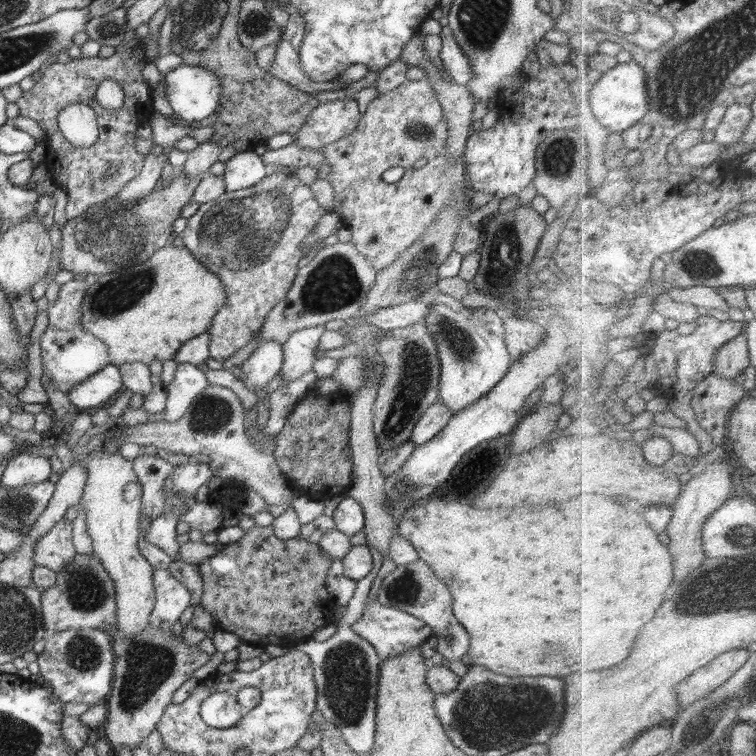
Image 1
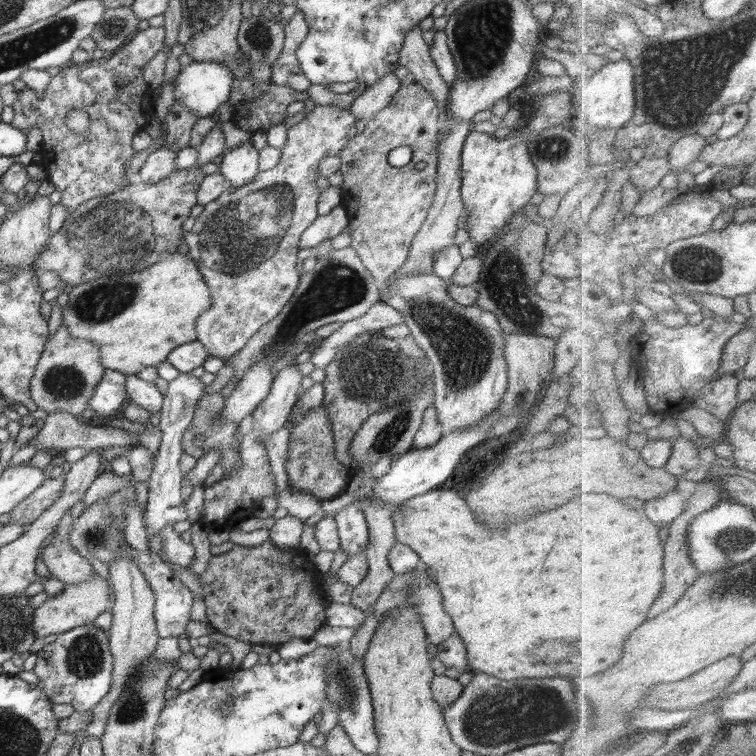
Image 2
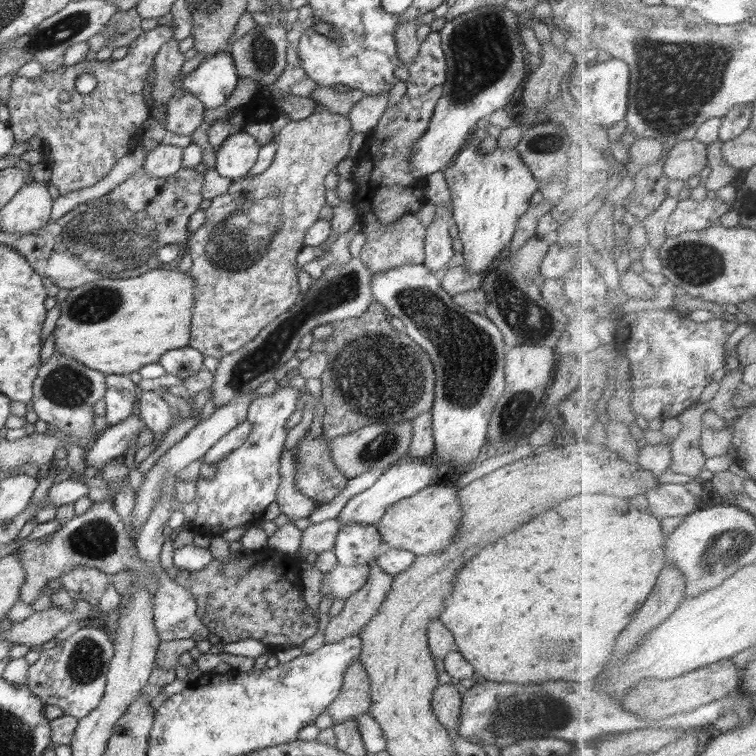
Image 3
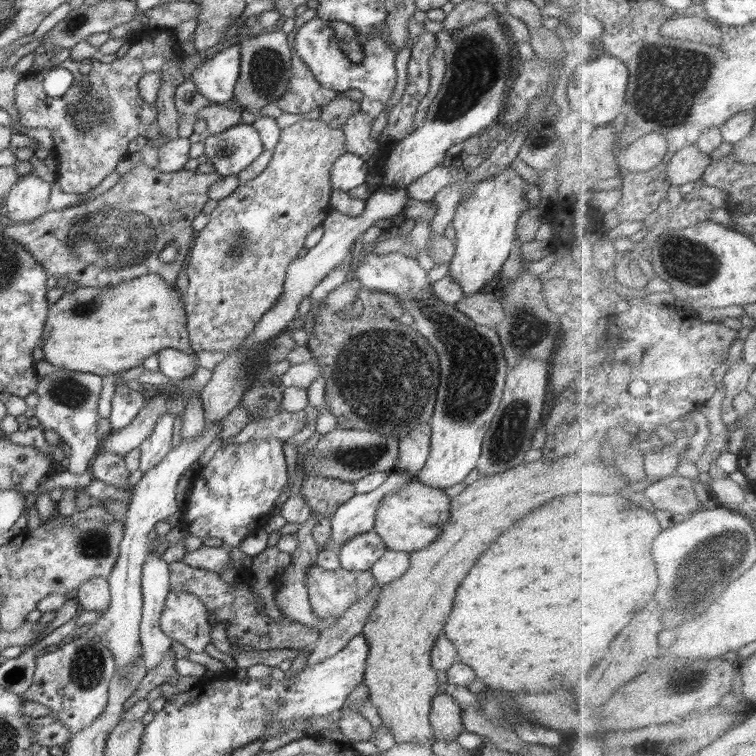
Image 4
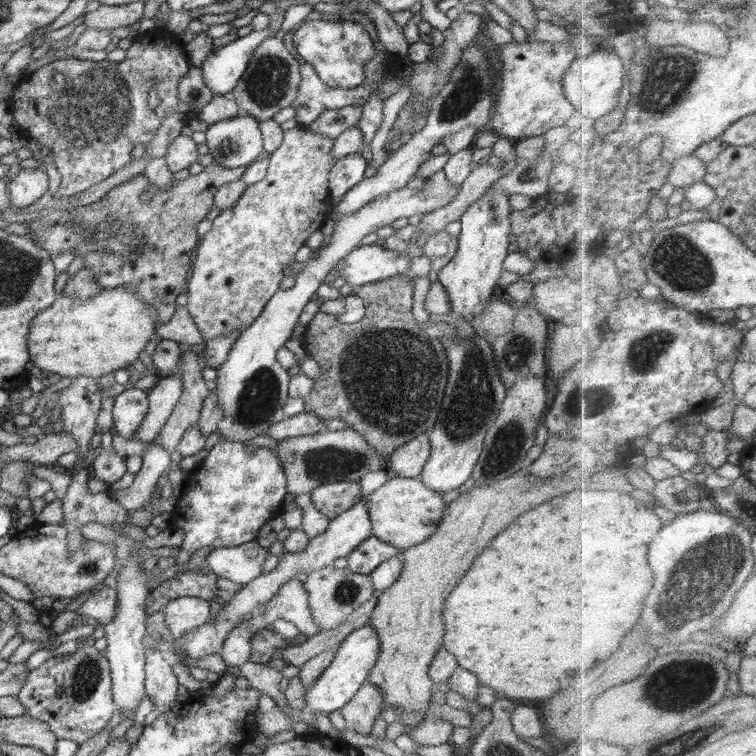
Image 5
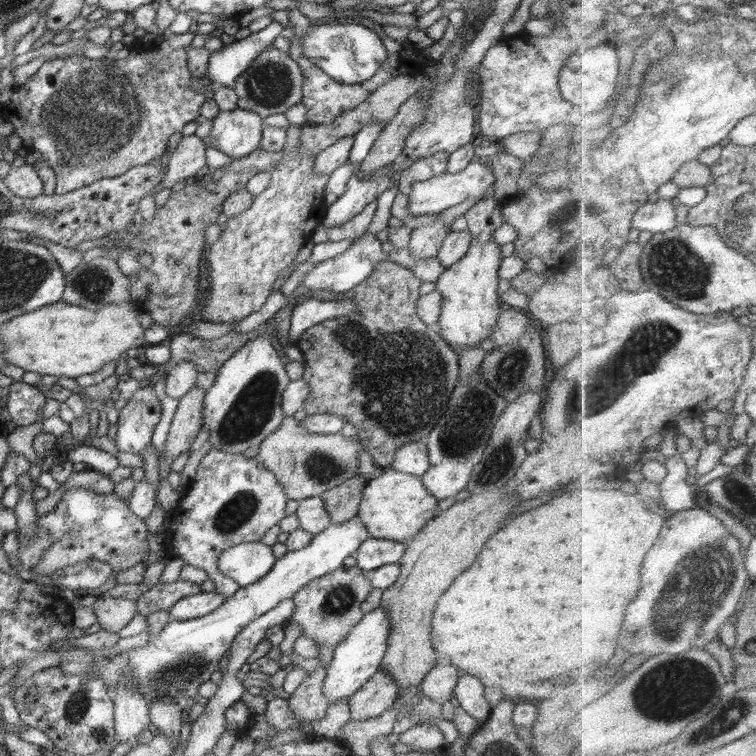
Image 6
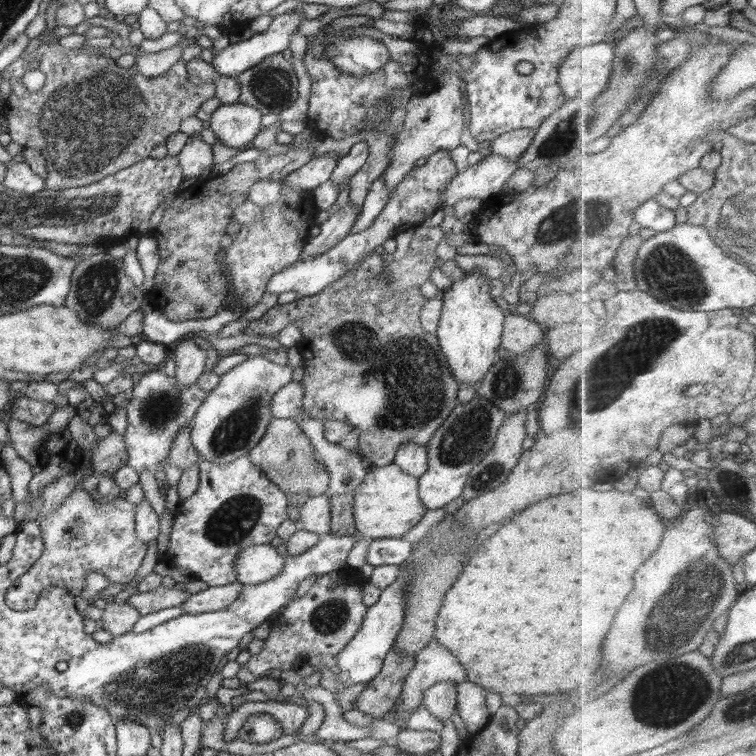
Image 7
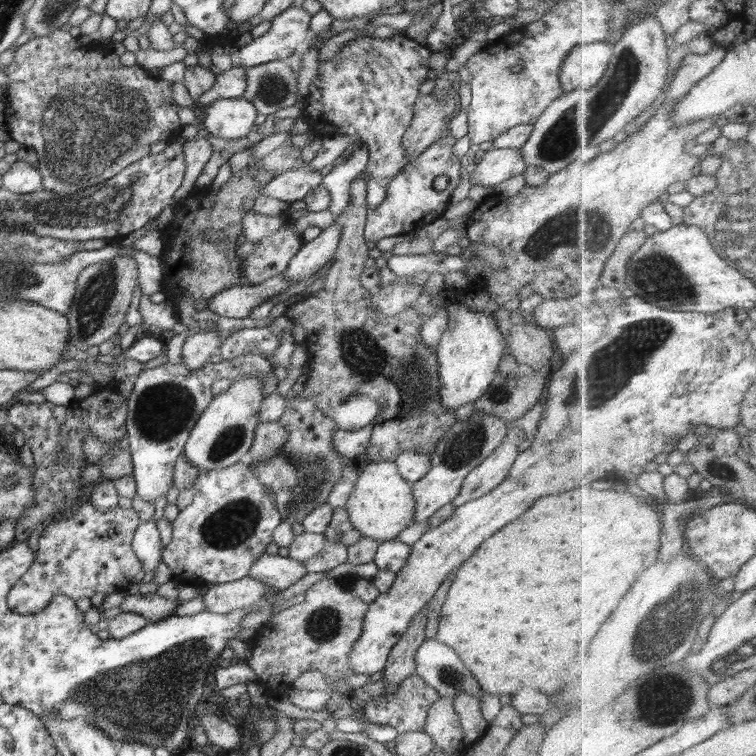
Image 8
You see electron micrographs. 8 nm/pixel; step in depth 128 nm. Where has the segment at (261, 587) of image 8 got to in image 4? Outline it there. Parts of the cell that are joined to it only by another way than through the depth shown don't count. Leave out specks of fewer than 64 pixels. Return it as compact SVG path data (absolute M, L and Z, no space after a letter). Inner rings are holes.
M169 592L161 613L161 629L172 639L184 644L194 652L204 652L210 643L211 621L206 606L194 594L188 592Z

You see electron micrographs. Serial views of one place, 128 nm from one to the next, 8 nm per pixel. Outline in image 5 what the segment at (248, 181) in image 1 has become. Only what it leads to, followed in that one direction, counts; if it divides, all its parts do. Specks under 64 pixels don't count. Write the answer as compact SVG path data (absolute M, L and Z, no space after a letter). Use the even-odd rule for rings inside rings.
M250 115L237 117L212 124L206 130L209 154L214 162L226 168L249 166L263 151L260 121Z

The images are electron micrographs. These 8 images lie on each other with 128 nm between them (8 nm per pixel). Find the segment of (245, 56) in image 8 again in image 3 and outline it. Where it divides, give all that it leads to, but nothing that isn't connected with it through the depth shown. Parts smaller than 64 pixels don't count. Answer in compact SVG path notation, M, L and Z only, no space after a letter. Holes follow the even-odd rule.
M230 52L208 55L202 60L196 69L187 73L181 82L180 88L197 96L206 108L218 108L222 106L232 94L238 84L239 76L237 67Z

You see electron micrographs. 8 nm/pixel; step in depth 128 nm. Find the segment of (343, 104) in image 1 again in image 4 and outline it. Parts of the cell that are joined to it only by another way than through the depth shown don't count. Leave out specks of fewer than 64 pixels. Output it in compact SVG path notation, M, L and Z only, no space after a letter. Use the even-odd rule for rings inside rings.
M315 116L307 117L304 120L296 122L288 128L284 128L280 132L281 138L273 150L271 161L268 163L266 170L255 176L252 180L241 182L240 186L226 198L217 201L217 206L214 211L208 216L209 221L202 231L196 232L193 245L190 247L187 254L187 262L184 266L186 268L186 276L188 276L188 286L186 288L186 295L184 296L183 305L187 317L186 329L188 330L190 348L196 352L218 352L233 353L246 342L246 338L252 334L252 330L258 326L258 321L262 320L262 316L266 315L266 311L270 310L274 303L277 303L278 297L281 295L284 279L286 276L286 269L288 265L294 262L300 254L300 250L305 247L305 242L308 234L318 226L321 226L325 216L330 213L330 195L331 195L331 180L330 171L333 167L334 161L342 154L346 153L346 145L344 138L344 131L342 128L332 128L326 125L326 122L318 119Z

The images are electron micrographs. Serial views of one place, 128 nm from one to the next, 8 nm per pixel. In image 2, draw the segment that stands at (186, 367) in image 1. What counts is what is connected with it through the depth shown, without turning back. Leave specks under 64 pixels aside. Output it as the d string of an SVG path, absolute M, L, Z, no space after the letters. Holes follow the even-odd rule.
M180 373L175 380L168 382L168 388L162 409L160 409L159 427L162 433L162 441L158 452L155 453L154 470L148 480L148 500L143 508L145 524L147 524L147 539L149 534L160 535L166 525L173 525L175 522L187 520L187 512L183 510L185 500L181 495L182 481L184 474L180 470L180 457L182 451L182 435L186 428L191 425L195 413L195 407L204 395L206 385L190 373Z

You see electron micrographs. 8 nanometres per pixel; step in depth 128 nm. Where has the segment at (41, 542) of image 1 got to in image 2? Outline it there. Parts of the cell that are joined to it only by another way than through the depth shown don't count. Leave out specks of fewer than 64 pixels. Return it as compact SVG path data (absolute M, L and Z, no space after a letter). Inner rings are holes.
M70 509L62 515L59 525L55 528L56 537L52 543L42 549L42 562L48 567L52 577L61 580L66 584L78 584L86 582L95 574L91 562L82 558L82 555L73 549L67 536L69 535L74 517Z

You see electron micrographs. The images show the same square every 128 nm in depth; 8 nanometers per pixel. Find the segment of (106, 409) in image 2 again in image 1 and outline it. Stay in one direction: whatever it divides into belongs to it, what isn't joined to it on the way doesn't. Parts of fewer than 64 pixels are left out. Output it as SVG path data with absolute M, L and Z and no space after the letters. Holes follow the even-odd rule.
M109 365L82 381L80 385L76 385L67 394L67 398L76 407L90 412L94 409L108 408L123 389L119 368Z

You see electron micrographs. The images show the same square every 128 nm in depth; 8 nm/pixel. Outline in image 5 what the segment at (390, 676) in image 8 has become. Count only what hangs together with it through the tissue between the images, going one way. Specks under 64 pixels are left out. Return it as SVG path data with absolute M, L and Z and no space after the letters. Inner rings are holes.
M366 681L360 690L341 709L348 728L364 736L374 733L373 724L385 706L379 686Z

